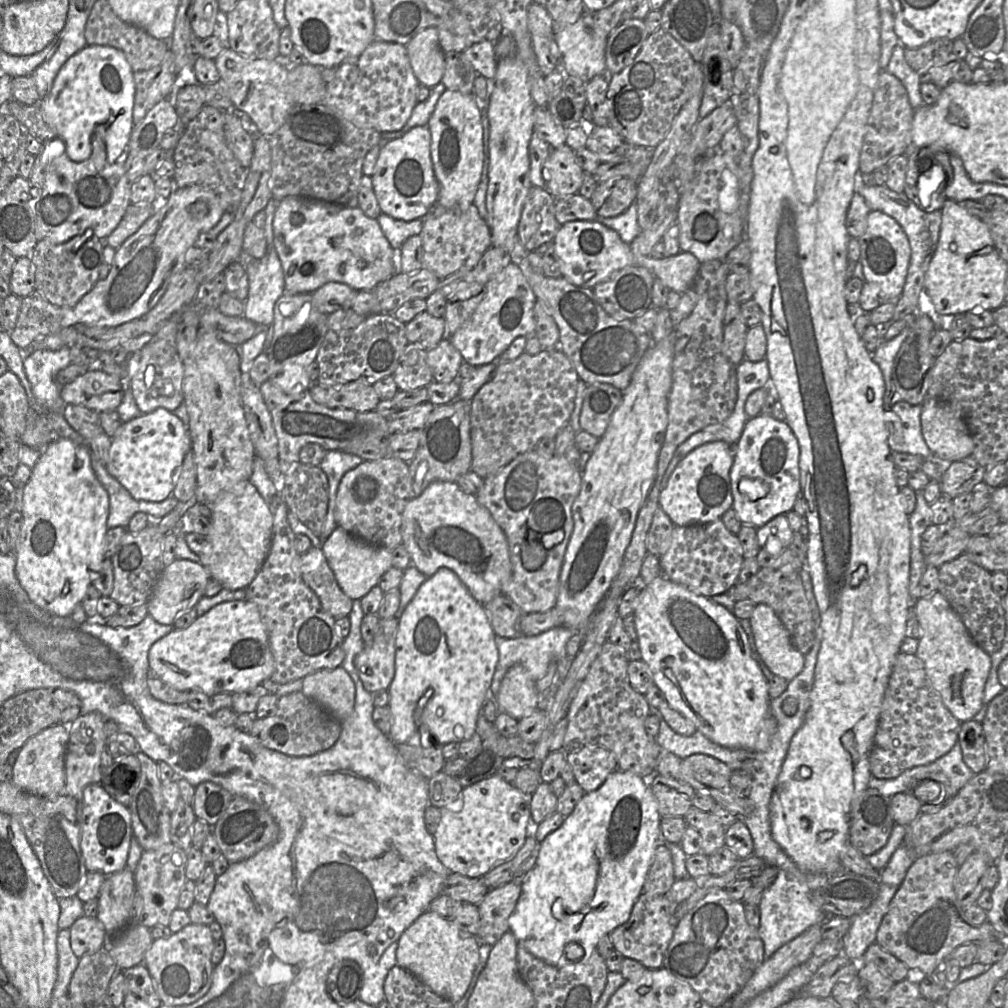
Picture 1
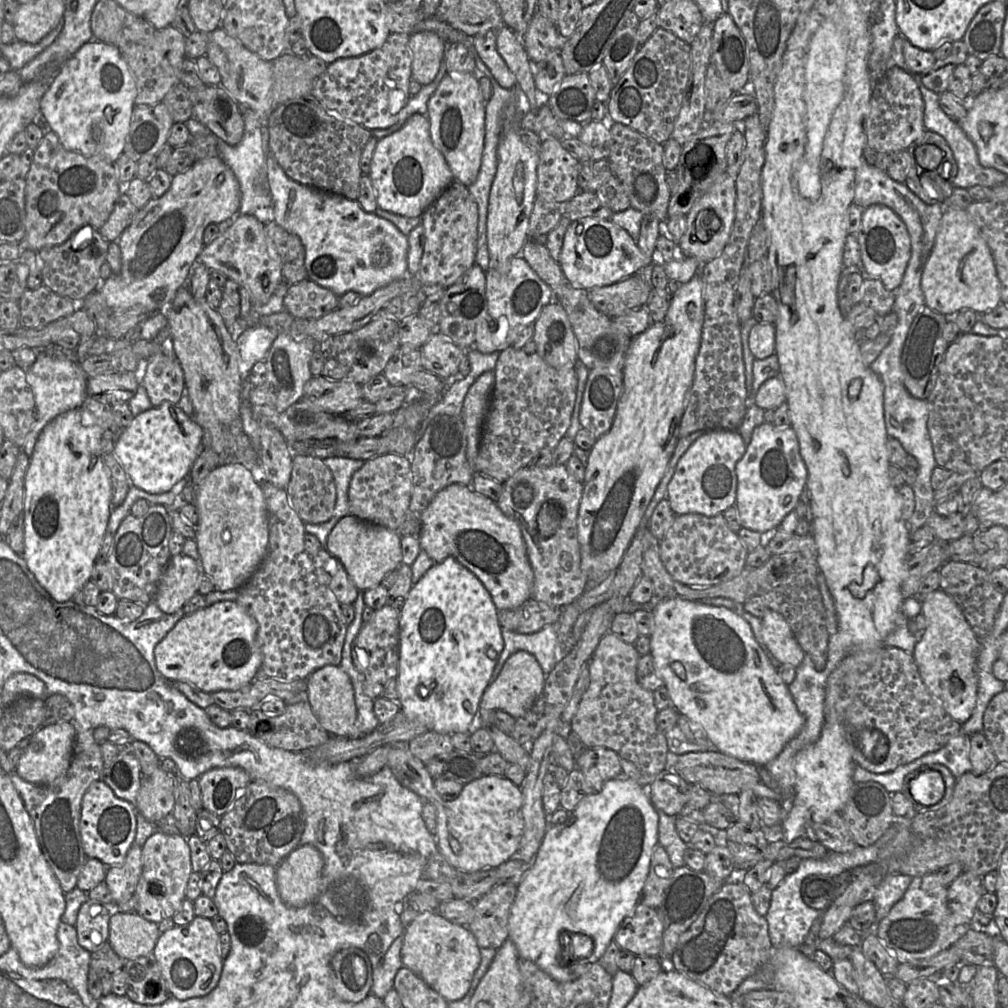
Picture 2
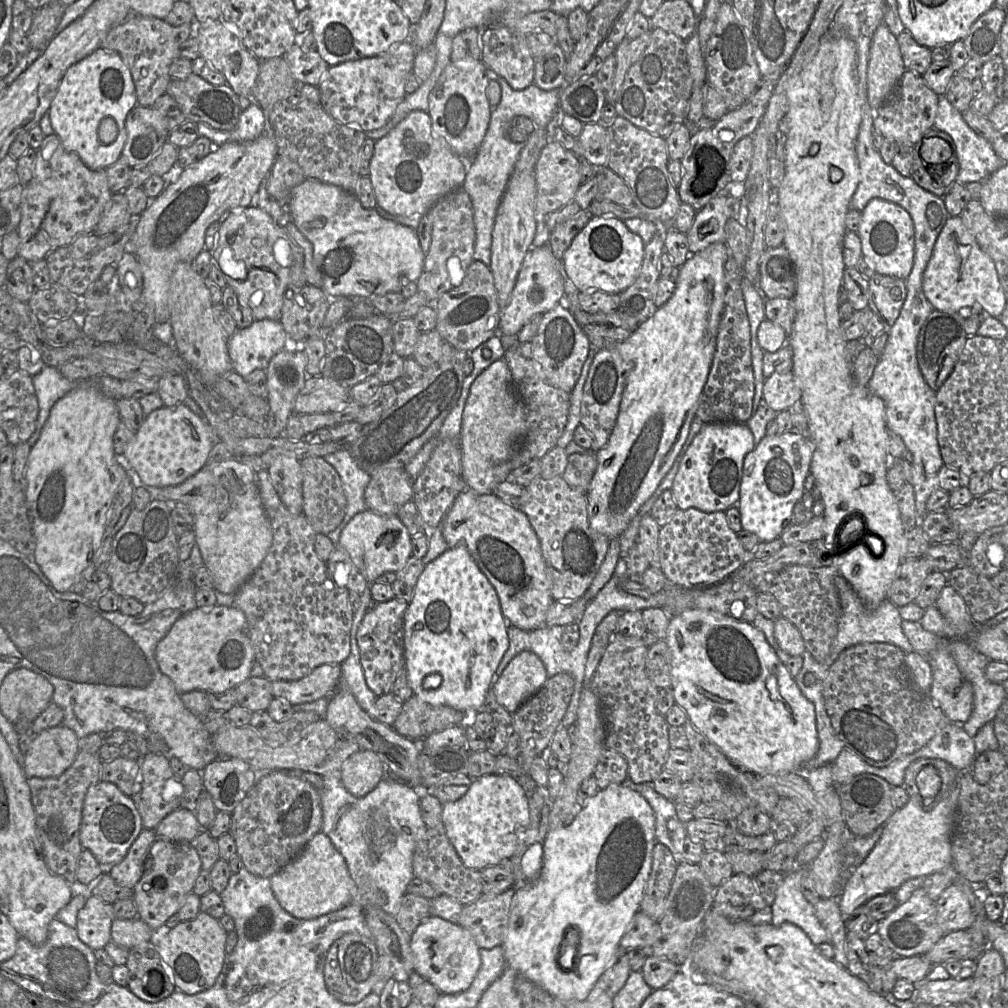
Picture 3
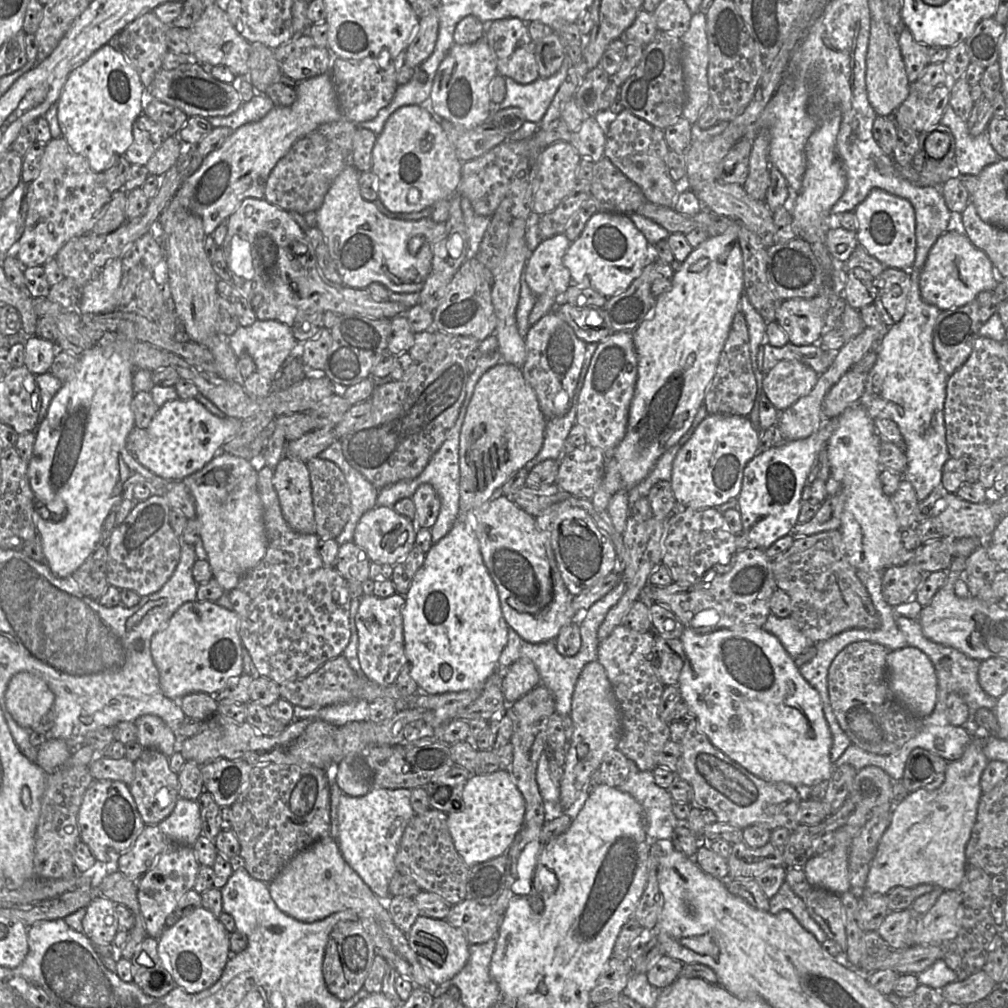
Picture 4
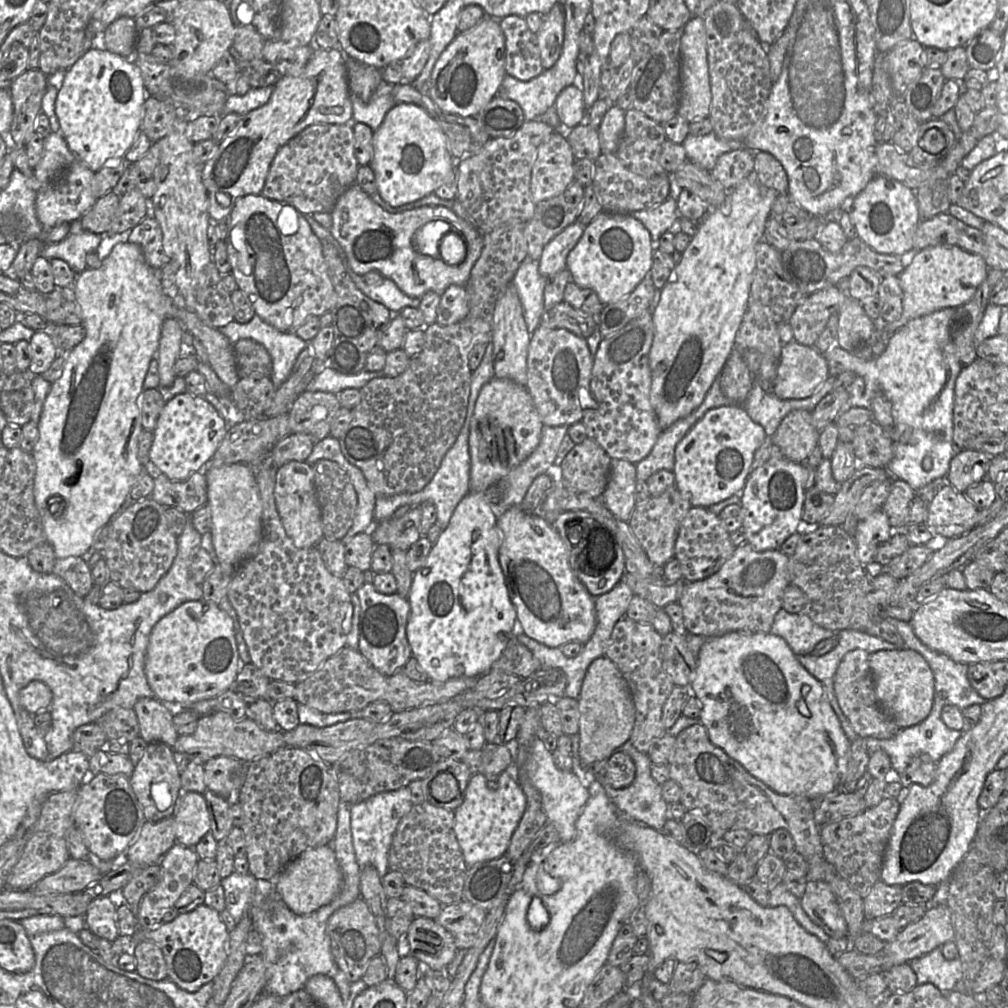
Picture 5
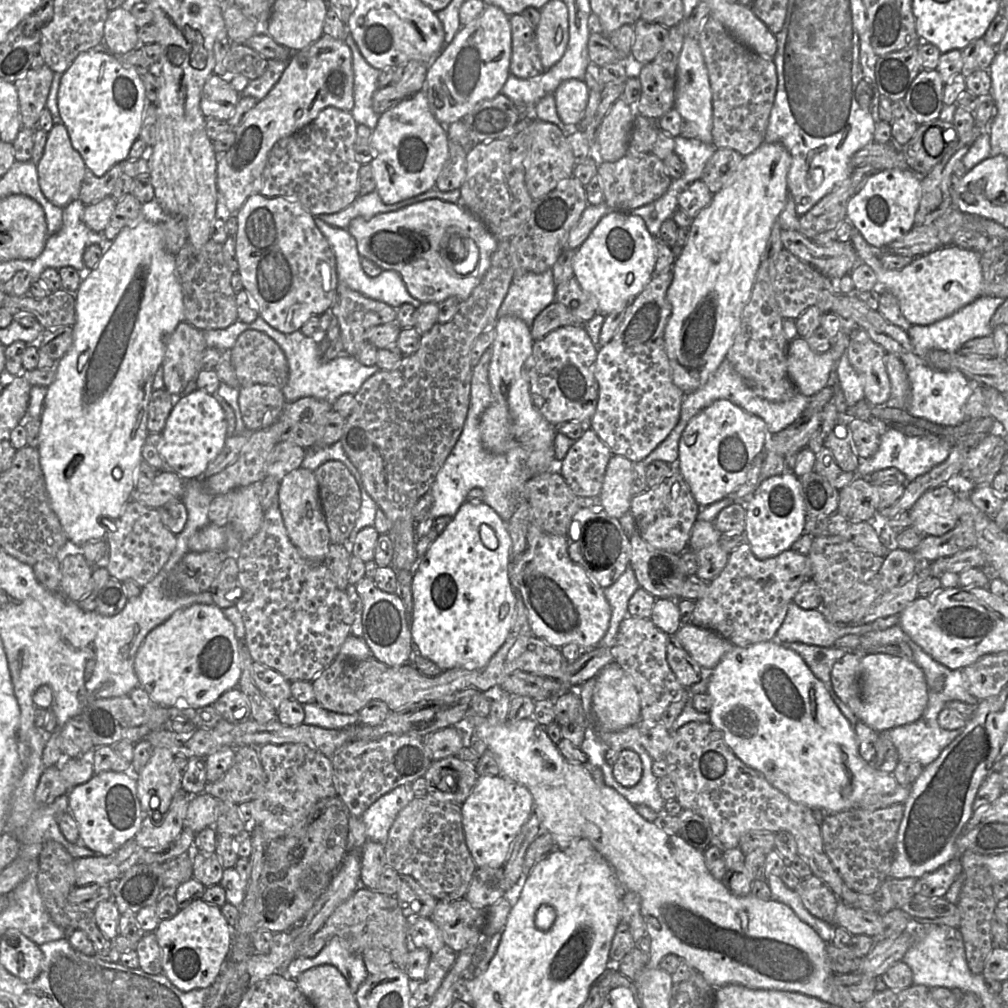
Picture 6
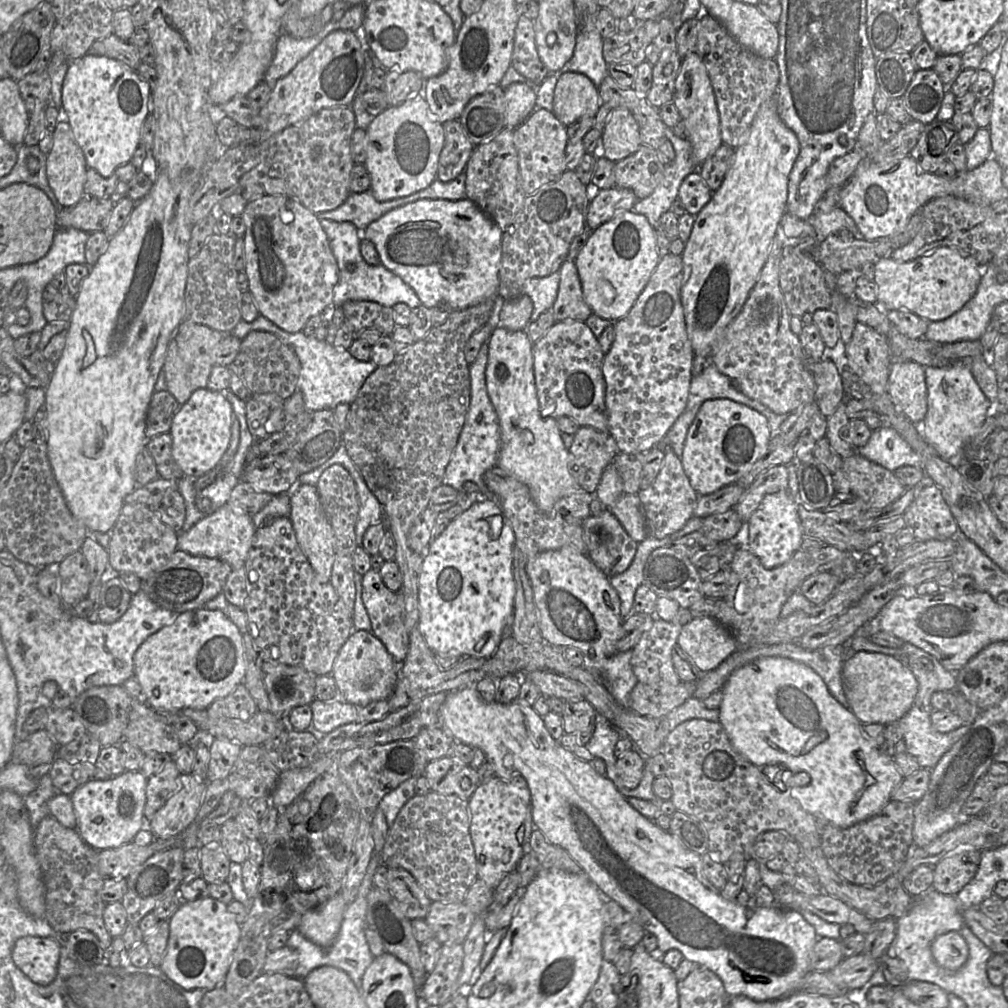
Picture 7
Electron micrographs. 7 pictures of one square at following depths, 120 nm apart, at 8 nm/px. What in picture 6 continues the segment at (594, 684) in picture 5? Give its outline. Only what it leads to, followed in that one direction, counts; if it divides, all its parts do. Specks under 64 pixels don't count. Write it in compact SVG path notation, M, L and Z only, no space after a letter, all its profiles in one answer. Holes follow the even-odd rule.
M616 663L606 665L595 677L592 724L598 732L616 732L636 725L641 718L640 699L631 677Z

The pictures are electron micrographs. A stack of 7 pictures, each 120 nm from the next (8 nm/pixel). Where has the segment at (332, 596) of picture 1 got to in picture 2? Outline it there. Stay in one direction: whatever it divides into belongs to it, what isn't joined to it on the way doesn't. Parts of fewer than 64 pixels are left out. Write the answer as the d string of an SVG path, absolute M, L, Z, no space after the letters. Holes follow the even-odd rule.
M324 548L312 558L319 581L334 593L341 605L354 604L359 589L342 562Z

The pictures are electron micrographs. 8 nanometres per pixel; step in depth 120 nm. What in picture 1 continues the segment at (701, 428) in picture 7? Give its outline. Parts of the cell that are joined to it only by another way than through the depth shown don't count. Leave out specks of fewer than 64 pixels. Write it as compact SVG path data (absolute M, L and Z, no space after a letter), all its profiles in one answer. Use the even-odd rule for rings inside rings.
M724 441L705 443L688 453L676 466L659 494L659 507L675 526L707 524L732 508L730 469L734 447Z

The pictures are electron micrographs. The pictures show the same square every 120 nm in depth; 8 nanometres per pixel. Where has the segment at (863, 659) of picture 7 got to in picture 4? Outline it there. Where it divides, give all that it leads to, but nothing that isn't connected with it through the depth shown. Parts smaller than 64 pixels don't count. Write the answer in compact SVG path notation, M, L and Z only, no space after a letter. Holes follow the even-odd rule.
M906 646L890 651L887 655L887 683L892 696L911 714L928 717L934 710L937 699L937 677L928 656L915 647Z

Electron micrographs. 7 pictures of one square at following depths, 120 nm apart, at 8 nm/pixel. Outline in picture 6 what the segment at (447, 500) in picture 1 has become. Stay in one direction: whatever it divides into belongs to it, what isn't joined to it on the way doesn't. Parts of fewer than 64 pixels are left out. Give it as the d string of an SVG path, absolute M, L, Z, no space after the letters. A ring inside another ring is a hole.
M531 523L527 549L510 563L509 578L516 596L521 597L527 608L534 636L555 648L574 643L583 651L591 651L607 633L611 606L604 589L570 557L569 545L565 536L546 533Z

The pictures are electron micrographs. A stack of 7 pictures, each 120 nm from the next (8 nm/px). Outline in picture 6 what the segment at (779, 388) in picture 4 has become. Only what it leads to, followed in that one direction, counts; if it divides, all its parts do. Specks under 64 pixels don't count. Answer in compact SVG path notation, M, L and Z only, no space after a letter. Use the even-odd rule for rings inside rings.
M800 336L789 341L787 373L798 393L812 397L827 386L833 368L832 350L815 352Z

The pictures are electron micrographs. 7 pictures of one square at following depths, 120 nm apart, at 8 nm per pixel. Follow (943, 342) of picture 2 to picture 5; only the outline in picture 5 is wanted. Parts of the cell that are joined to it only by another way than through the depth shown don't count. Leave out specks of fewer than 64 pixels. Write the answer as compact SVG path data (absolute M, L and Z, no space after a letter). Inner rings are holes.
M985 279L974 296L967 303L957 307L950 319L949 338L963 366L971 364L977 358L974 337L989 303L989 296L990 287Z

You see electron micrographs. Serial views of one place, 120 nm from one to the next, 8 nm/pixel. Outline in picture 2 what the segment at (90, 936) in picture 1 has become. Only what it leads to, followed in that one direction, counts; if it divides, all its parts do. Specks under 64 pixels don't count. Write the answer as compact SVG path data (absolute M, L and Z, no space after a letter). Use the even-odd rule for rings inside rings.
M87 900L79 909L75 924L81 947L92 953L108 942L113 906Z

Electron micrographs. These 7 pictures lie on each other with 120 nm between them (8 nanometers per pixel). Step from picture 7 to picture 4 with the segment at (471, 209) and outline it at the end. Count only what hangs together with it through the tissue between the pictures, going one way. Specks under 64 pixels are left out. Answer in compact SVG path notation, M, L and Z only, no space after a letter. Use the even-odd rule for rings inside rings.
M352 164L347 165L334 179L316 211L316 227L325 238L343 284L364 289L378 282L397 293L420 292L431 271L432 245L447 236L446 222L437 223L430 217L420 220L387 217L374 202L361 196L359 176L360 171ZM415 236L422 236L424 244L416 254L412 254L408 243Z

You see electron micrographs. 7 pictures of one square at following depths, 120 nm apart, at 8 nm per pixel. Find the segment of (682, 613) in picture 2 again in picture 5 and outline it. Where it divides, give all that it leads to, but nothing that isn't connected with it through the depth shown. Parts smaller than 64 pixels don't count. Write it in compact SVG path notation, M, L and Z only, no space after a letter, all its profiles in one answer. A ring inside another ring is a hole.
M729 632L706 638L696 656L696 669L689 688L702 704L698 719L707 729L710 741L773 791L812 799L824 797L845 784L851 742L822 683L801 665L780 636Z

